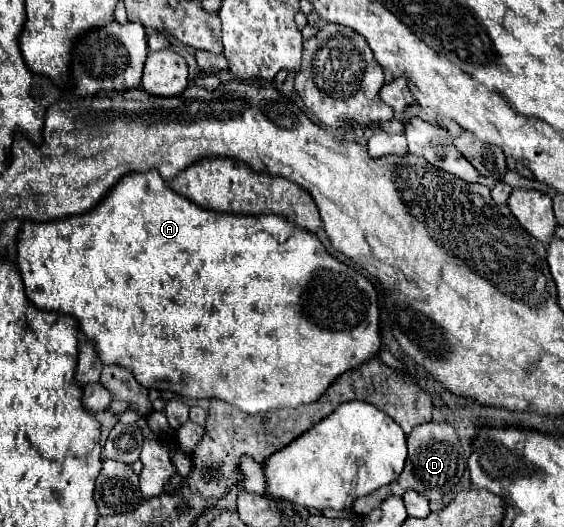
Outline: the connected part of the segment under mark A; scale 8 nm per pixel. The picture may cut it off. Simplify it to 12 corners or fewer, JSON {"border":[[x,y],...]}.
{"border":[[158,171],[24,221],[36,309],[244,413],[380,349],[378,293]]}

